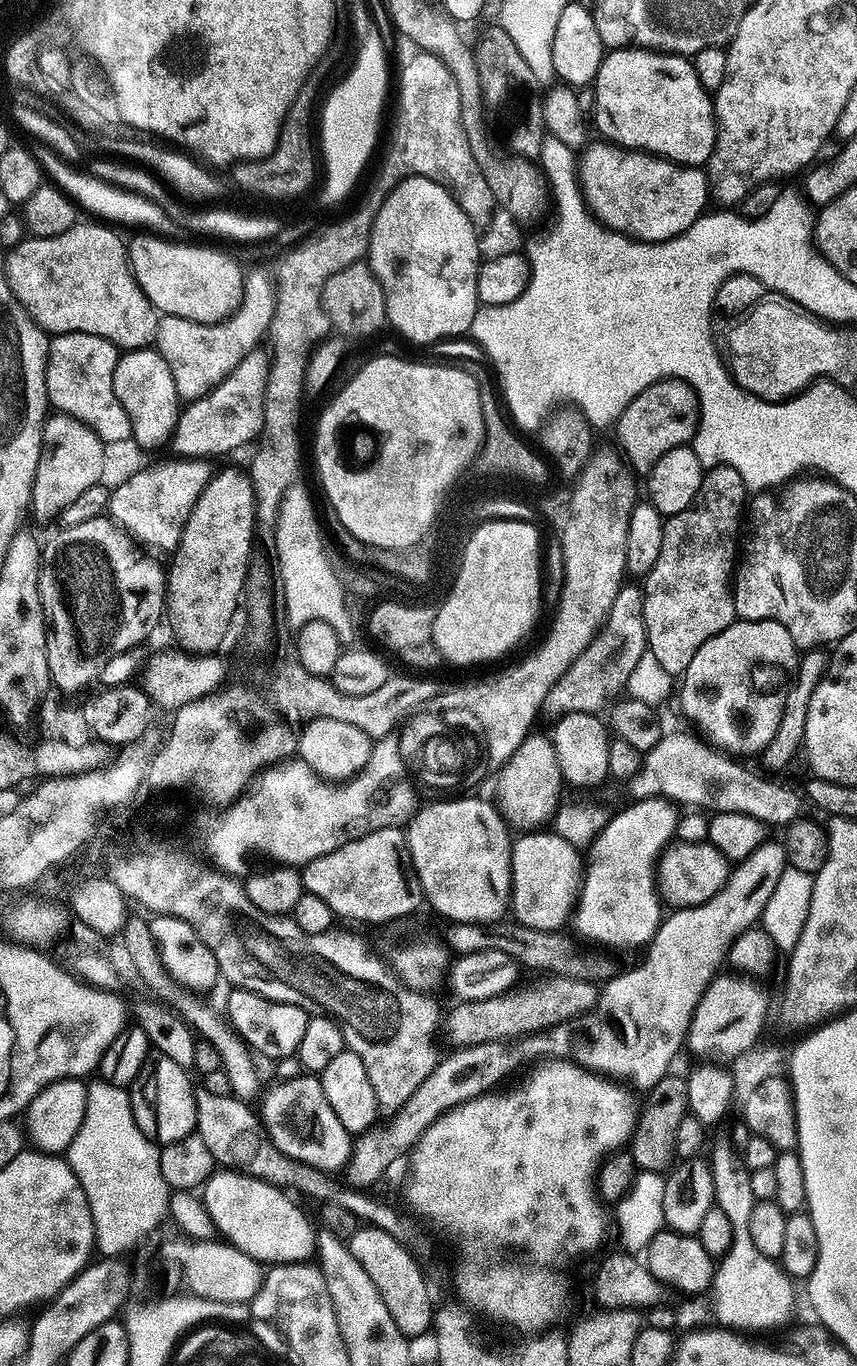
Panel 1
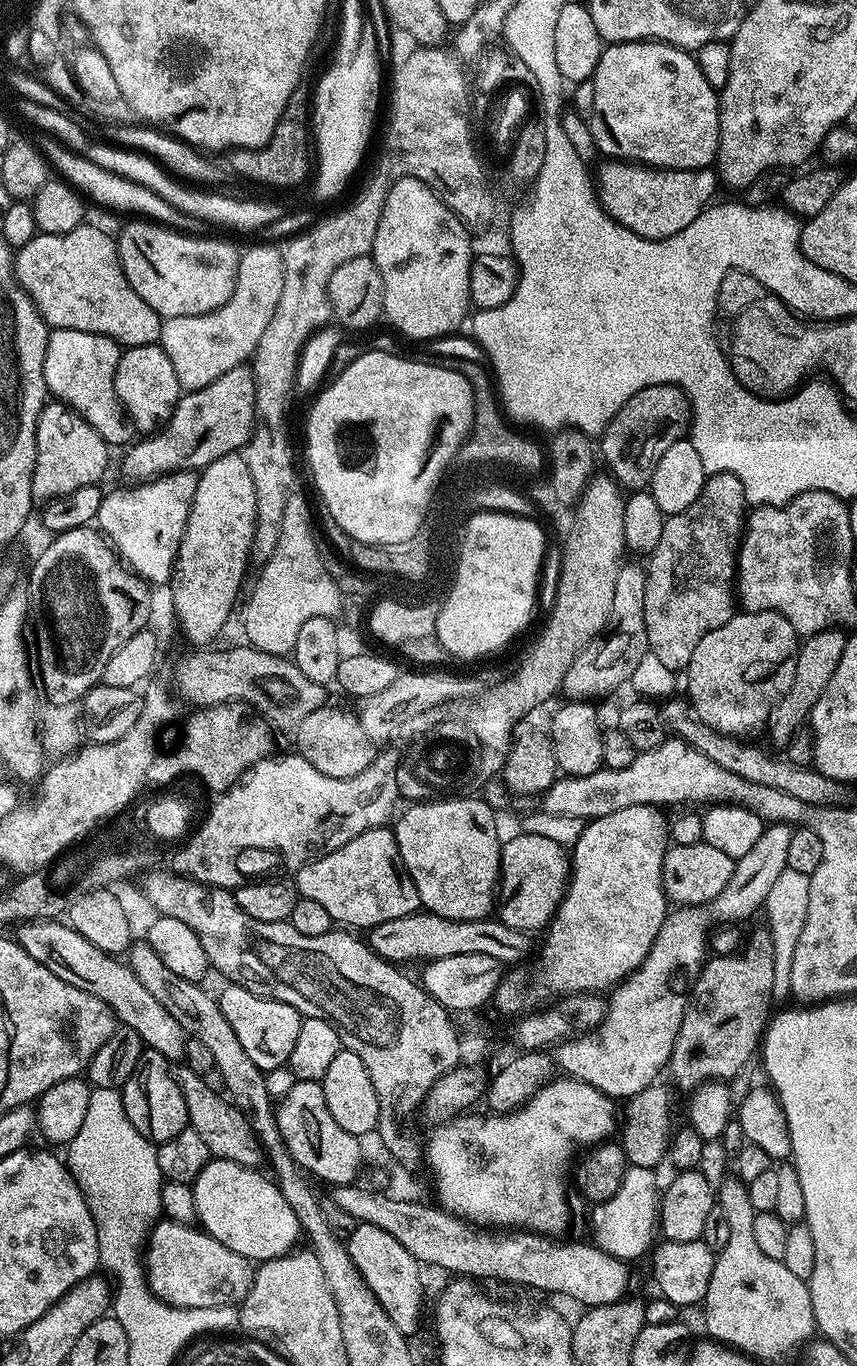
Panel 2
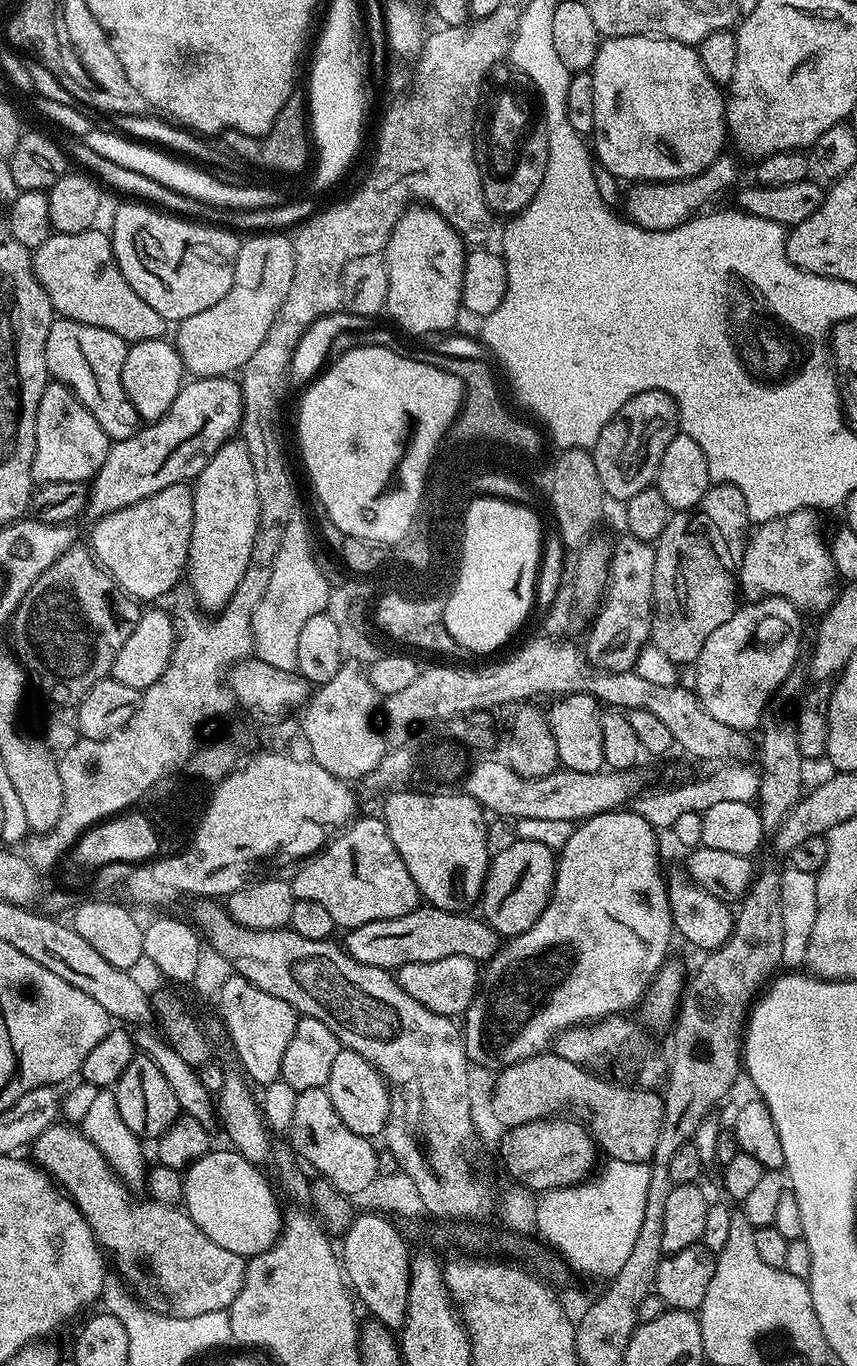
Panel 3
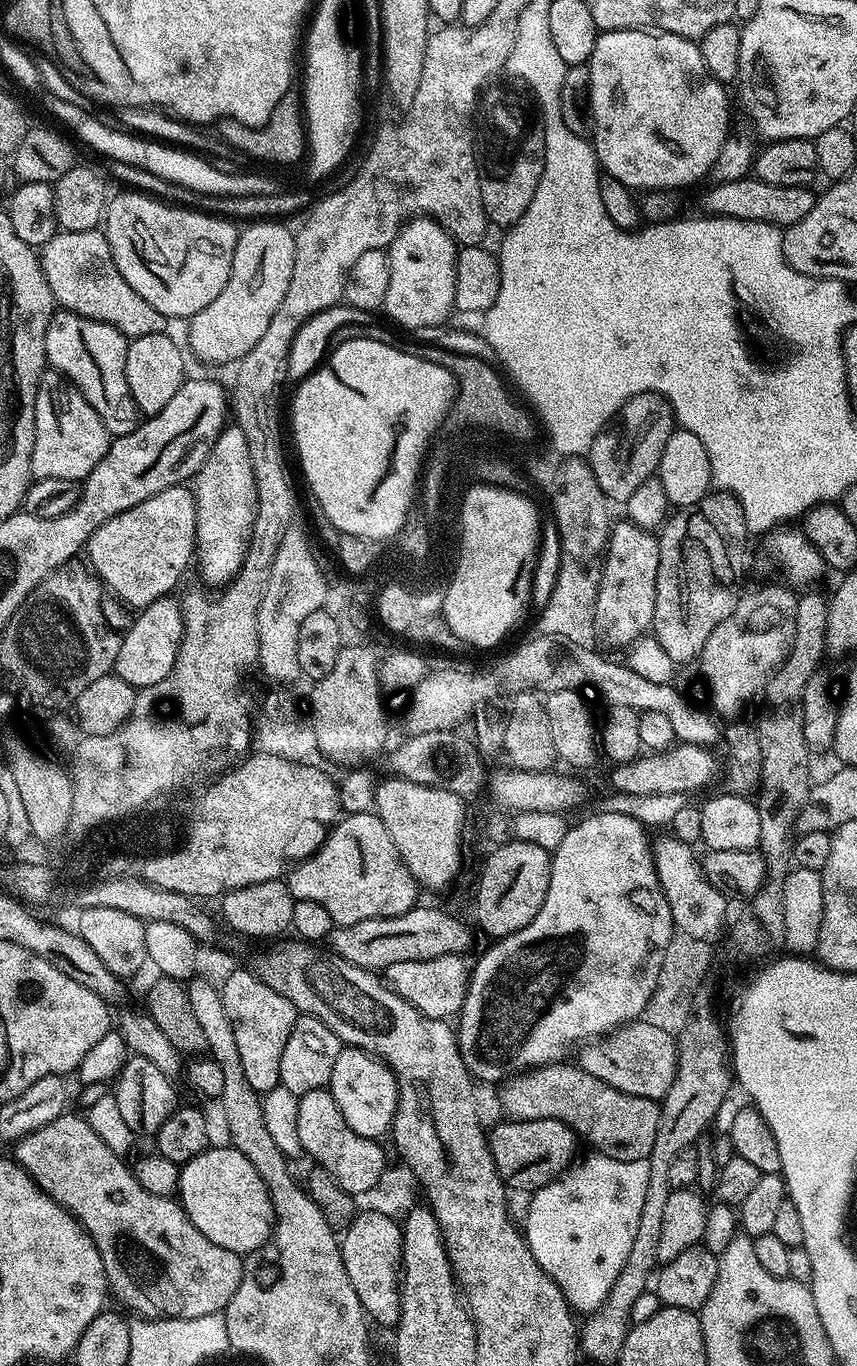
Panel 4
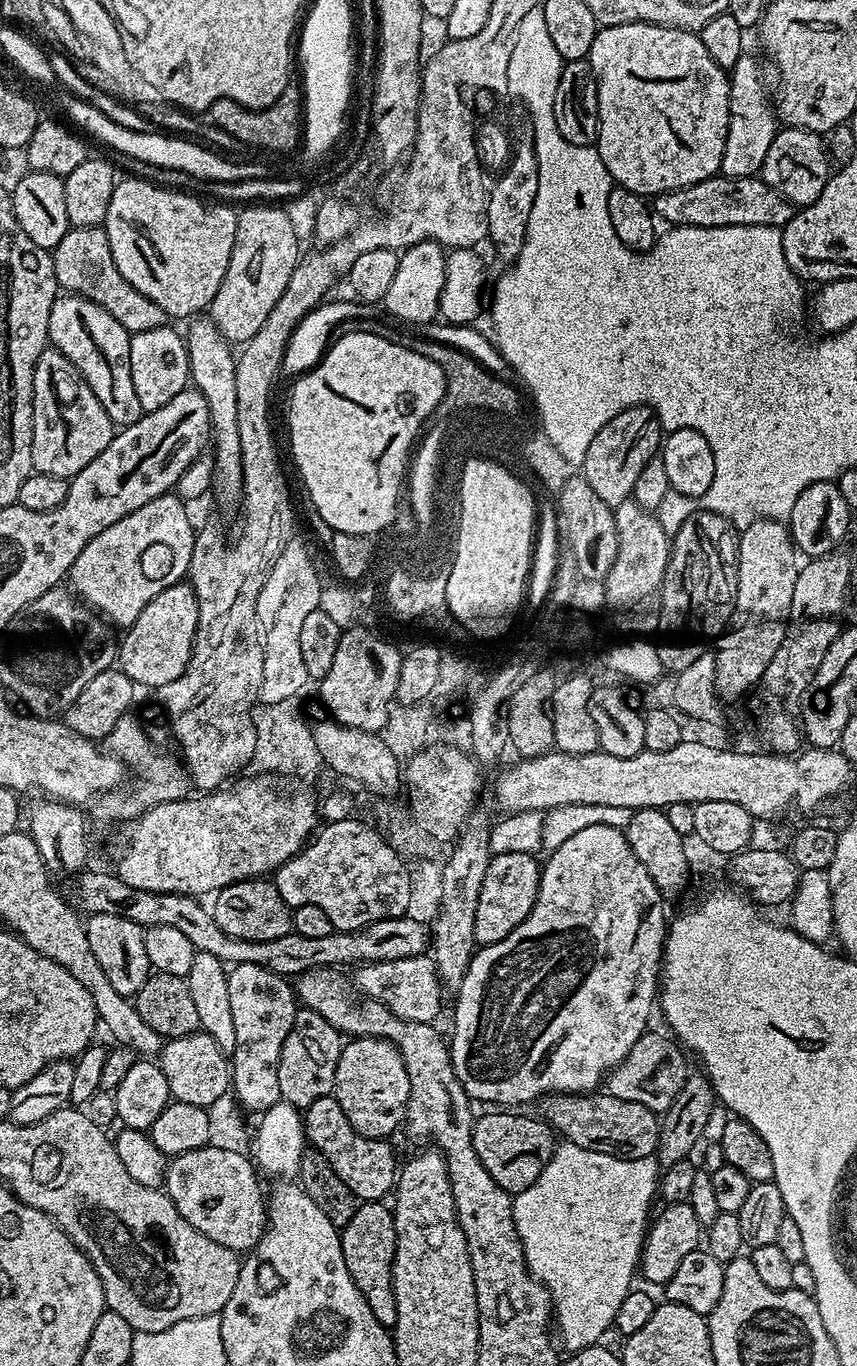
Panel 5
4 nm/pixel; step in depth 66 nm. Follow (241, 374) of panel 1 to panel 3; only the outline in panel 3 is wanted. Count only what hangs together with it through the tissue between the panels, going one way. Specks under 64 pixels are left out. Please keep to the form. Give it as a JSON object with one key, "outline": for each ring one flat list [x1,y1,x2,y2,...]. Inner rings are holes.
{"outline":[[228,376,192,378,181,388,174,406,160,420,148,422,130,438,115,441,106,462,88,488,87,515,99,518,142,502,166,486,195,481,212,455,237,435,244,403,239,383]]}

